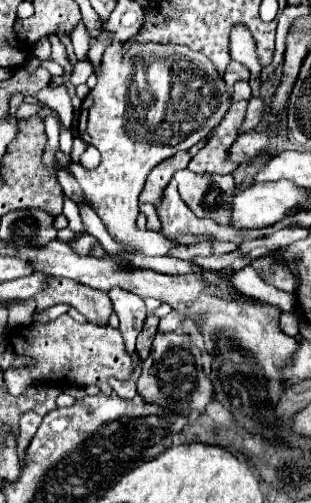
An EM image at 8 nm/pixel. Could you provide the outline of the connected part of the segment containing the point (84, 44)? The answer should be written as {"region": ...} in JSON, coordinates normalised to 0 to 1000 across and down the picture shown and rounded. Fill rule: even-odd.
{"region":[[[260,40],[257,46],[238,56],[228,66],[228,82],[235,87],[238,105],[251,121],[267,121],[280,113],[289,97],[293,78],[286,76],[270,46]]]}

